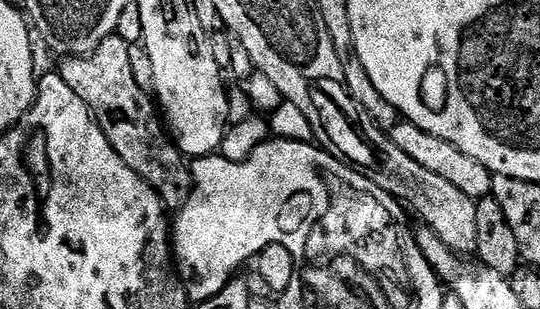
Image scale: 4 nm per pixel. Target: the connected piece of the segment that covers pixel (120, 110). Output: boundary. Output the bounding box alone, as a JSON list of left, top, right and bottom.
[57,35,192,211]

